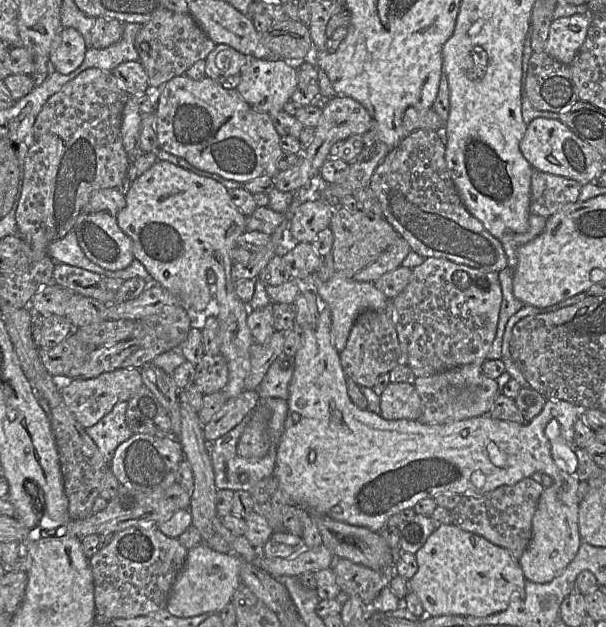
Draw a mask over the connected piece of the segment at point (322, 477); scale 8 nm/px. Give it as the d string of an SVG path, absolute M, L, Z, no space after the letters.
M325 304L320 306L320 314L315 328L299 331L302 344L299 351L294 355L294 372L289 385L289 397L287 399L288 412L284 424L284 432L280 439L276 452L276 461L273 475L277 478L281 489L292 500L293 505L298 510L298 517L302 523L302 539L304 543L311 546L322 543L316 517L326 515L335 521L344 522L354 526L366 527L373 532L379 532L387 520L394 514L413 508L419 501L425 498L433 498L442 493L455 493L458 495L480 496L495 490L503 485L514 485L524 478L530 478L534 473L540 472L552 478L550 487L543 490L538 501L534 516L532 518L532 537L528 547L519 560L525 580L545 584L559 576L568 564L576 556L582 542L578 528L578 505L577 488L580 480L575 472L578 469L578 461L574 453L574 424L581 414L581 409L563 400L547 400L542 411L528 424L517 424L502 421L483 415L461 421L450 422L443 425L428 425L417 420L385 420L381 415L357 407L350 399L347 391L347 376L342 368L339 352L333 345L331 335L331 311Z

